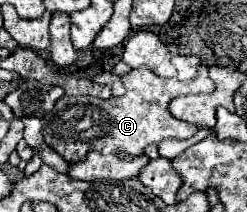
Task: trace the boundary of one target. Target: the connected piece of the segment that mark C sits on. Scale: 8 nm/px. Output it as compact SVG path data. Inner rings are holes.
M207 64L199 68L197 78L179 82L177 78L159 78L149 68L137 68L121 76L125 86L125 94L119 98L59 98L53 112L43 120L43 140L51 146L57 154L61 154L67 162L85 160L87 152L103 152L103 154L119 154L125 152L129 156L141 156L147 144L159 144L165 138L191 138L199 128L193 124L175 120L167 106L173 98L183 94L203 94L213 92L215 84L209 78Z

